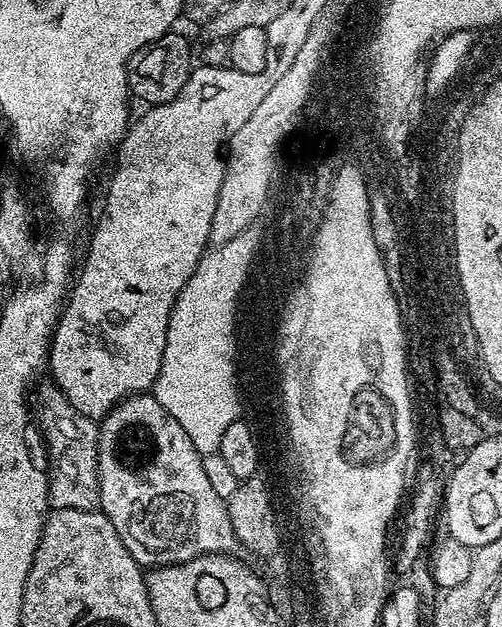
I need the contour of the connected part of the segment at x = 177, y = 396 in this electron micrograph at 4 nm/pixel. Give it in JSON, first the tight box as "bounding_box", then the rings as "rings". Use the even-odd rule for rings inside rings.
{"bounding_box":[153,233,257,456],"rings":[[[244,233],[204,251],[193,277],[181,289],[169,317],[165,337],[165,353],[161,357],[161,373],[153,388],[155,399],[189,433],[189,441],[202,456],[213,455],[221,445],[221,436],[235,420],[235,391],[231,391],[231,307],[235,307],[235,291],[243,283],[243,271],[252,271],[257,248],[256,236]]]}

